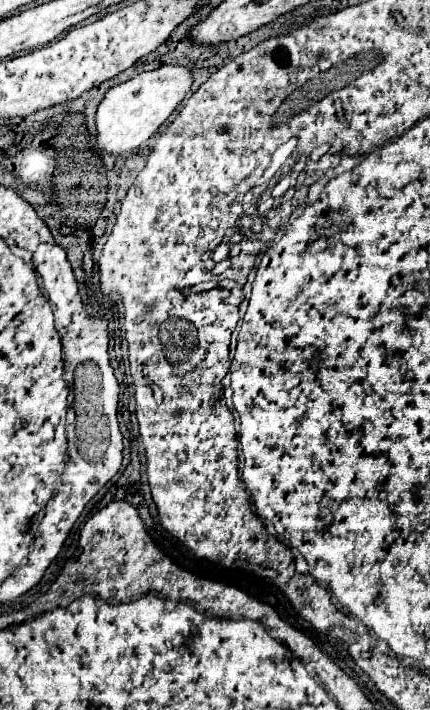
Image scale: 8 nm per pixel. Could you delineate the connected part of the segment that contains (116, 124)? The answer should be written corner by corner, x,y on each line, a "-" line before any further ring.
160,66
152,72
142,72
122,84
108,88
96,110
96,142
104,154
126,156
140,148
168,116
184,100
192,86
190,70
184,66

